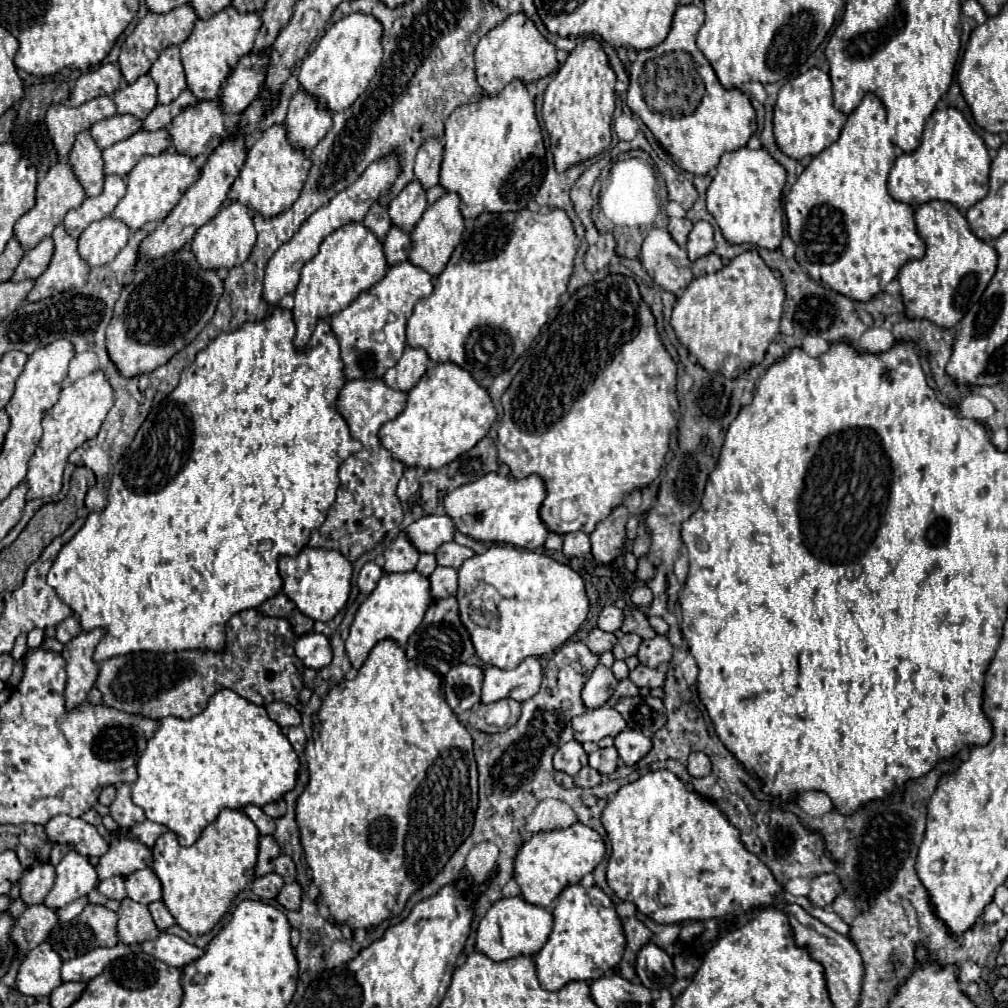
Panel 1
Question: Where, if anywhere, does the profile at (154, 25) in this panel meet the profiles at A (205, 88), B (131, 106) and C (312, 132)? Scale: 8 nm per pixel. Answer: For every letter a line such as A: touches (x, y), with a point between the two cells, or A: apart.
A: touches (190, 34)
B: touches (136, 80)
C: apart

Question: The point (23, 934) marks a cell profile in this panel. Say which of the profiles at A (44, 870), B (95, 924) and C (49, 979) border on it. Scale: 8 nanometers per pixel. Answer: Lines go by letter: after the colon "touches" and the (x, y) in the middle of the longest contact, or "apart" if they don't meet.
A: touches (34, 904)
B: touches (51, 931)
C: touches (33, 948)

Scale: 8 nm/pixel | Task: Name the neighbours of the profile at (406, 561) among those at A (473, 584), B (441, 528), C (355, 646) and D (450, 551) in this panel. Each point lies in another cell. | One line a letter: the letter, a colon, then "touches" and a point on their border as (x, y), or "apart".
A: apart
B: touches (412, 542)
C: touches (399, 572)
D: apart

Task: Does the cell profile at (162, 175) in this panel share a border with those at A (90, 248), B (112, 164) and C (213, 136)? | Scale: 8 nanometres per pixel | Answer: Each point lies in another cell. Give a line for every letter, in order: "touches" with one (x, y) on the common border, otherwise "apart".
A: touches (121, 222)
B: touches (143, 157)
C: touches (182, 152)

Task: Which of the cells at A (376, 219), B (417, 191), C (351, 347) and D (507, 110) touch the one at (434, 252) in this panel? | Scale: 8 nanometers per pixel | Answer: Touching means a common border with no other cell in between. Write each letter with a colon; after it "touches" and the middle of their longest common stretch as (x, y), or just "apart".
A: apart
B: touches (420, 218)
C: touches (422, 267)
D: touches (459, 203)

